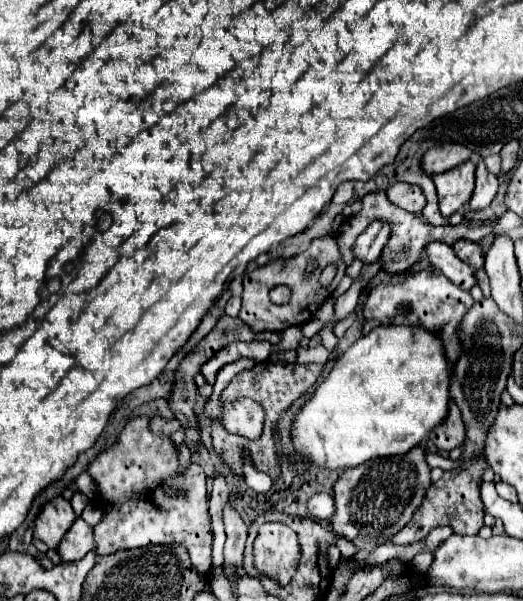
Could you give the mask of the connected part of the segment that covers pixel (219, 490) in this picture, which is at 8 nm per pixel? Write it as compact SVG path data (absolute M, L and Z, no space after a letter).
M223 474L213 476L213 490L209 498L211 514L211 532L213 532L213 566L223 564L223 544L225 544L225 526L223 526L223 508L229 504L229 486Z

